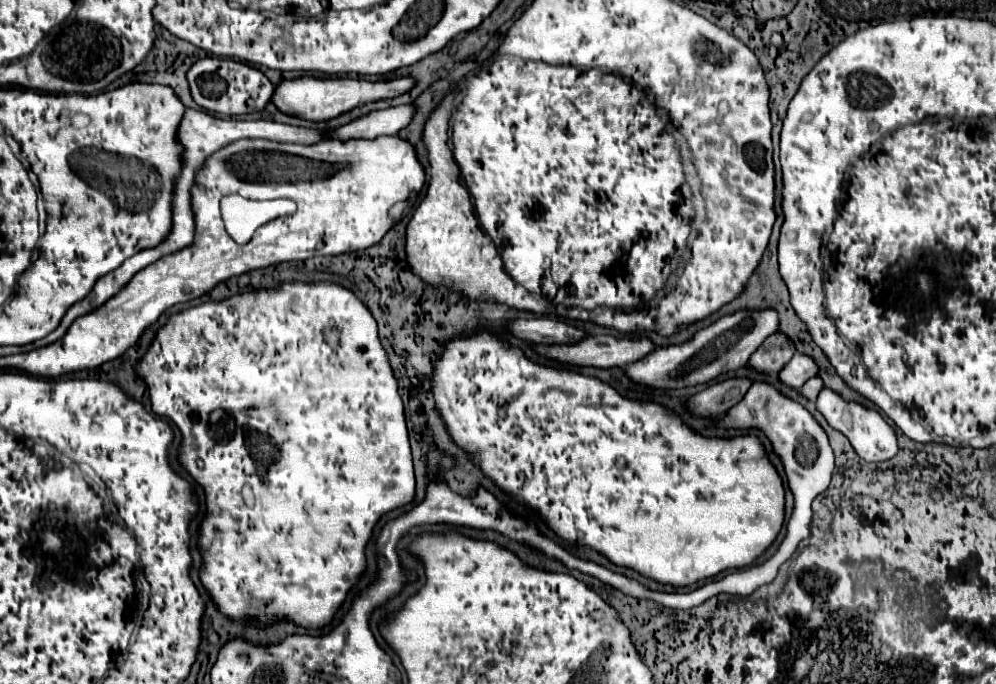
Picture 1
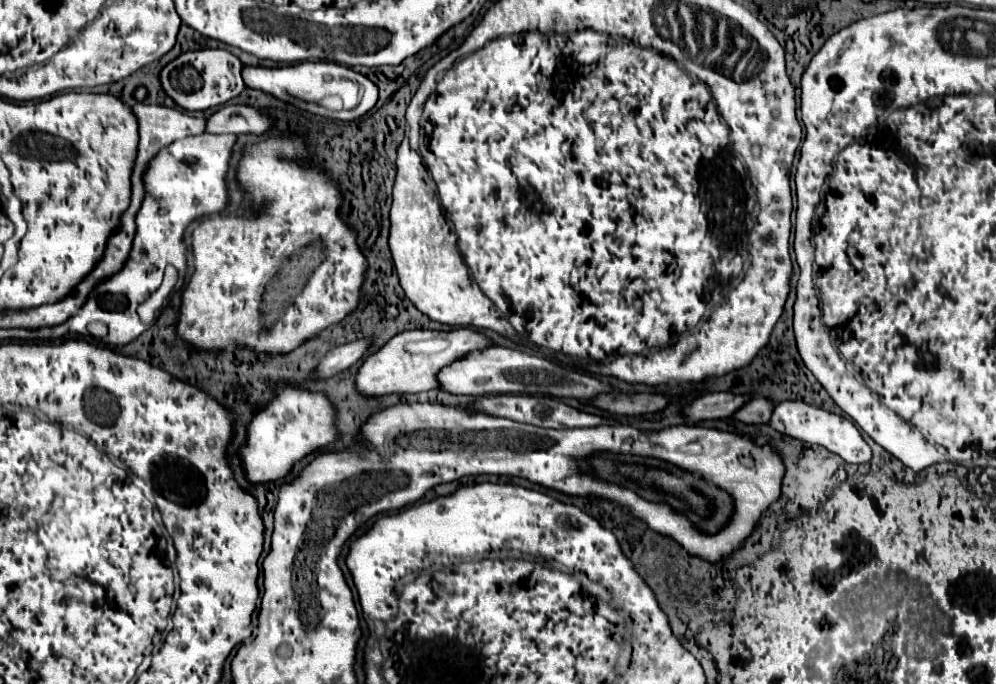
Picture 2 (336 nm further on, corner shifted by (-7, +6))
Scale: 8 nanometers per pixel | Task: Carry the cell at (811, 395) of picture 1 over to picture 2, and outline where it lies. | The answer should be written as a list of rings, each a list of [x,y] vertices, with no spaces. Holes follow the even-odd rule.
[[[754,397],[752,403],[744,405],[742,411],[736,411],[734,417],[744,421],[744,423],[768,423],[770,417],[772,417],[772,411],[774,411],[776,405],[772,405],[770,399],[760,399],[760,397]]]

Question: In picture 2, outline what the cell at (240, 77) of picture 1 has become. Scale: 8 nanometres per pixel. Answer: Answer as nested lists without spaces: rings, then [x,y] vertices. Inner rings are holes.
[[[200,49],[200,51],[188,51],[188,53],[182,53],[182,55],[180,55],[180,57],[178,57],[178,59],[174,59],[174,61],[172,61],[172,63],[168,63],[168,65],[166,65],[166,67],[164,67],[164,69],[162,69],[162,73],[160,73],[160,81],[162,81],[162,87],[164,87],[164,91],[166,91],[166,93],[168,93],[168,95],[170,95],[170,97],[172,97],[172,99],[174,99],[174,101],[176,101],[176,103],[178,103],[178,105],[180,105],[180,107],[184,107],[184,109],[188,109],[188,111],[204,111],[204,109],[210,109],[210,107],[218,107],[218,105],[224,105],[224,103],[226,103],[226,101],[230,101],[230,99],[234,99],[234,97],[238,97],[238,95],[240,95],[240,93],[242,93],[242,91],[244,91],[244,89],[246,89],[246,85],[244,85],[244,79],[242,79],[242,69],[244,69],[244,63],[242,63],[242,61],[240,61],[240,59],[238,59],[238,57],[236,57],[236,55],[232,55],[232,53],[230,53],[230,51],[224,51],[224,49]],[[194,69],[196,69],[196,71],[198,71],[198,75],[200,75],[200,79],[202,79],[202,83],[200,83],[200,89],[196,89],[196,87],[194,87],[194,89],[192,89],[192,87],[190,87],[190,85],[182,85],[182,83],[178,83],[178,79],[180,79],[180,77],[184,77],[184,75],[188,75],[188,71],[192,71],[192,73],[194,73]]]

